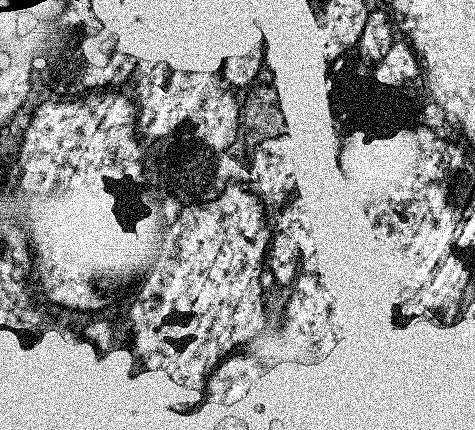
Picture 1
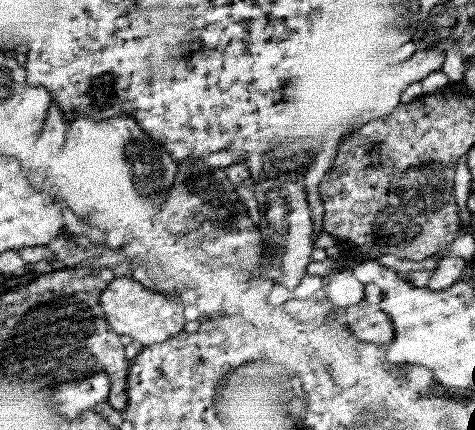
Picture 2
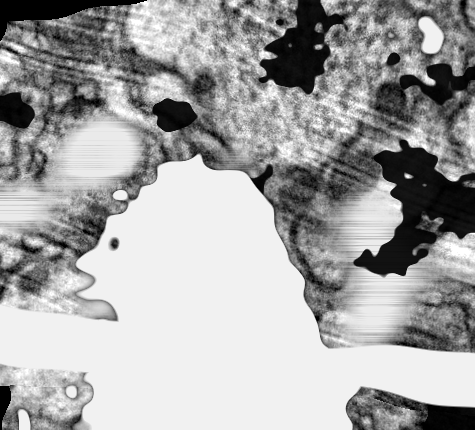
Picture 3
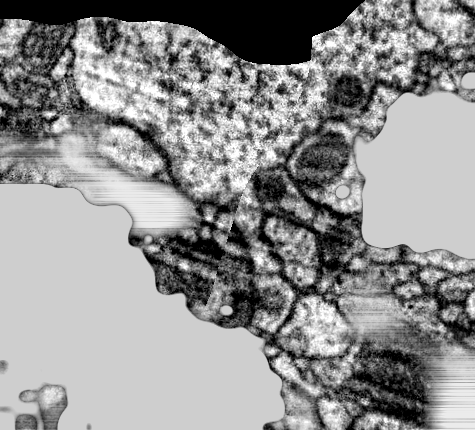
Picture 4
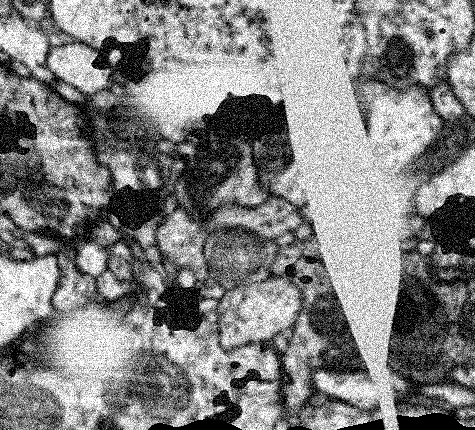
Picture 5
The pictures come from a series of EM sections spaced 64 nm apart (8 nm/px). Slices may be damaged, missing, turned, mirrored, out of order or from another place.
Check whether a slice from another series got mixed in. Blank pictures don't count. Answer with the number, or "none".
1

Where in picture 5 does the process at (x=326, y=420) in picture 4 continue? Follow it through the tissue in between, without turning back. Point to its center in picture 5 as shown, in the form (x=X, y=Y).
(x=364, y=388)

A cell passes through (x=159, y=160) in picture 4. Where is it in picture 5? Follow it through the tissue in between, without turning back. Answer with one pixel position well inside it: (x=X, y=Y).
(x=76, y=64)

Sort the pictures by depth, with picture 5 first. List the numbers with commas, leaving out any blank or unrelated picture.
5, 2, 3, 4

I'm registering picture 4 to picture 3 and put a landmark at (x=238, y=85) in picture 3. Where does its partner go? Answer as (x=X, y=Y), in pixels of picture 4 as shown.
(x=187, y=127)

